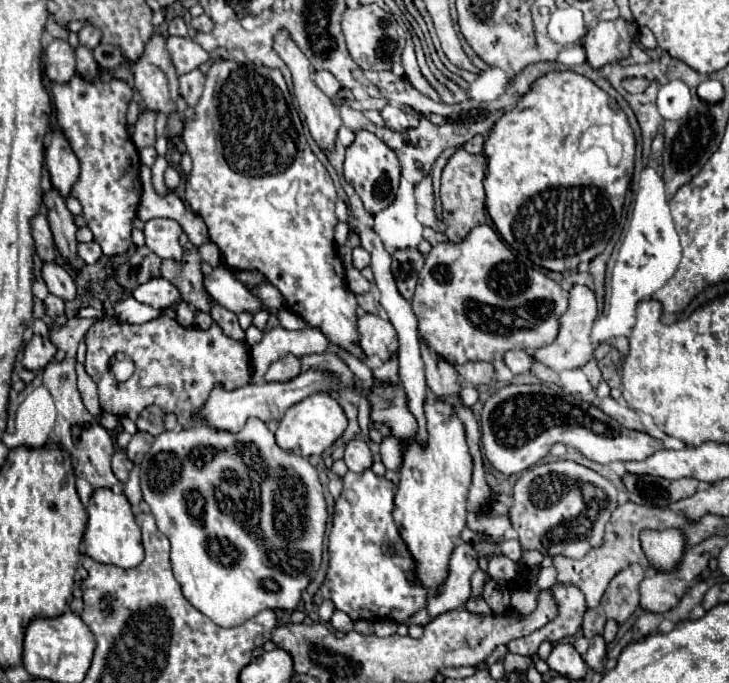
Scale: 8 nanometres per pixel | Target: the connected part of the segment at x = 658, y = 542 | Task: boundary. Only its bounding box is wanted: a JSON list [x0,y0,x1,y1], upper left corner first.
[639,529,687,573]

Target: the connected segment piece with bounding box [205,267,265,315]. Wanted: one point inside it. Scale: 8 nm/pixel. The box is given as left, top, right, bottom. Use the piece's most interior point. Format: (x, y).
(221, 285)

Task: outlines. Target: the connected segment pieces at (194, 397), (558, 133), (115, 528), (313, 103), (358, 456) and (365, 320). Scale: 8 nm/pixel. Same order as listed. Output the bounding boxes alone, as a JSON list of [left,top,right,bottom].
[[85,315,251,427],[485,71,635,271],[83,489,143,567],[275,31,341,151],[343,439,371,473],[357,313,397,361]]

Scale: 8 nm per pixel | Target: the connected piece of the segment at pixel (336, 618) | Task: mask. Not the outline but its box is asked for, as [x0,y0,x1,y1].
[329,611,353,633]

